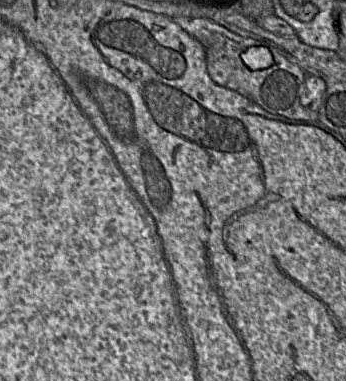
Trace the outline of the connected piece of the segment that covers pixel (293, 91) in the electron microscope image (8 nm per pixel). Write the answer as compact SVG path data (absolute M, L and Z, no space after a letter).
M180 16L171 20L203 45L207 72L217 85L238 92L270 113L296 120L318 120L318 112L303 107L300 102L307 74L299 65L287 60L276 48L269 47L274 59L271 67L251 70L242 62L240 55L249 47L265 46L265 42L237 35L206 18Z

